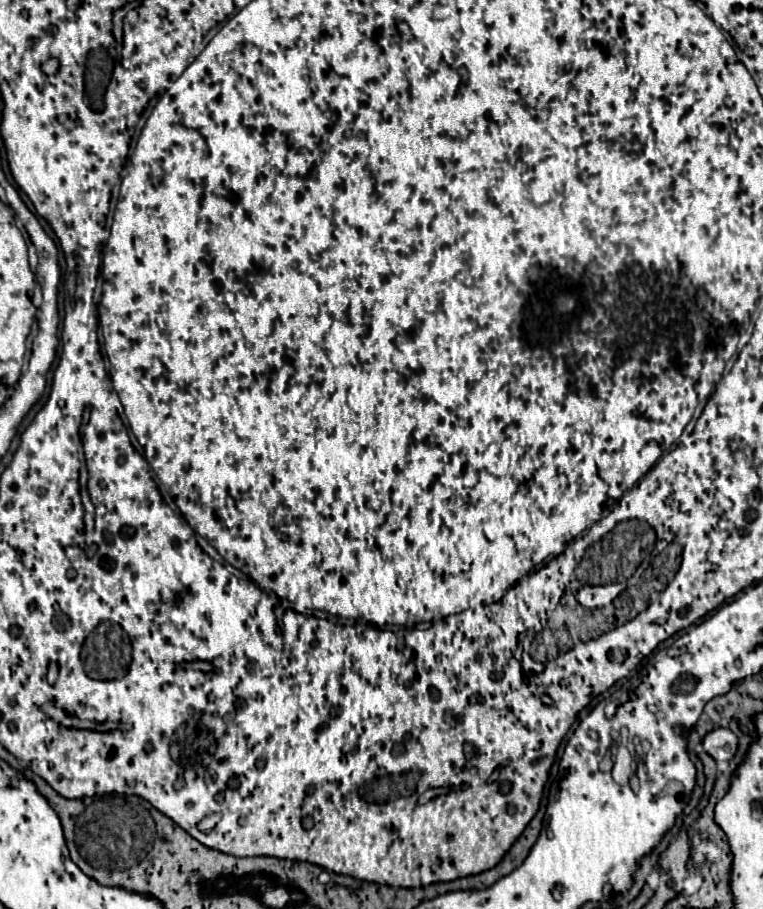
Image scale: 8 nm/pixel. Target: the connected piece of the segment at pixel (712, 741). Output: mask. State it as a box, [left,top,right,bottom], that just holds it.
[703,729,737,761]

